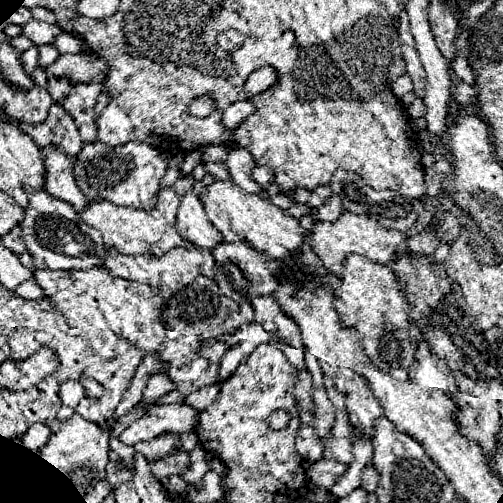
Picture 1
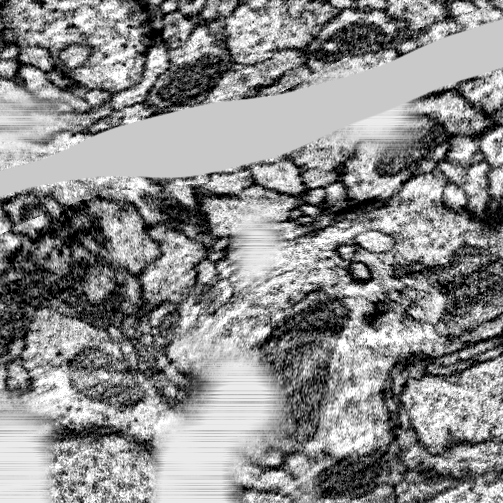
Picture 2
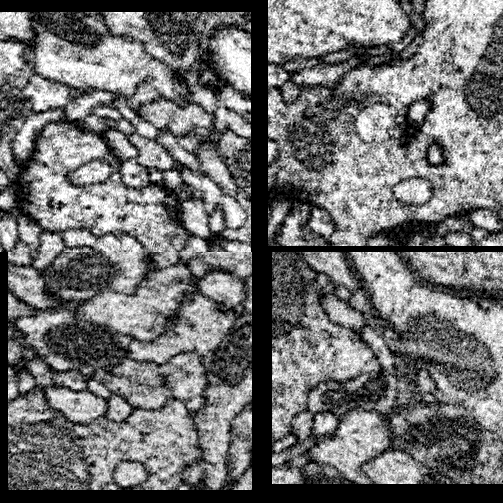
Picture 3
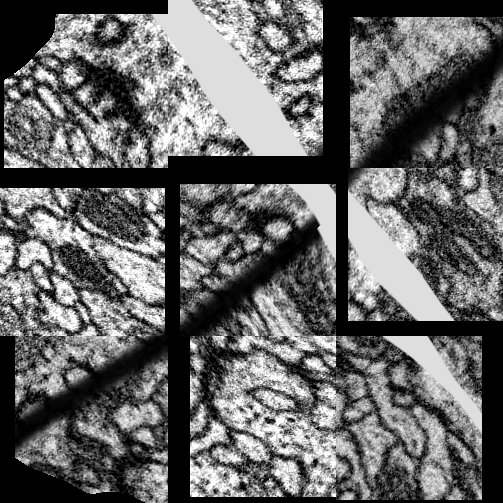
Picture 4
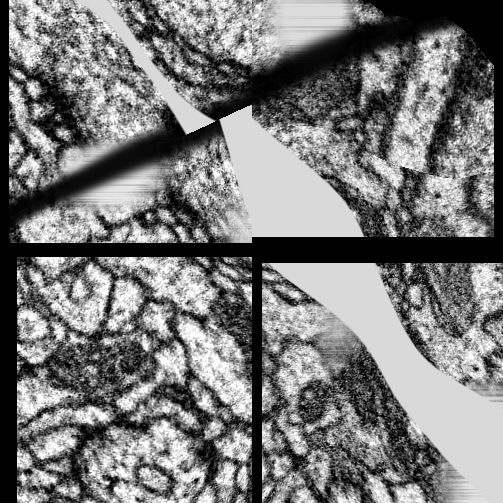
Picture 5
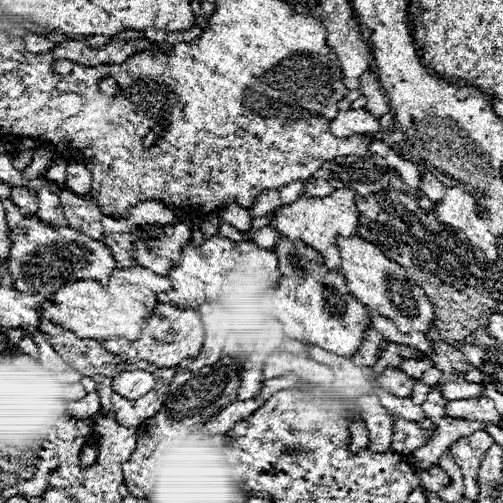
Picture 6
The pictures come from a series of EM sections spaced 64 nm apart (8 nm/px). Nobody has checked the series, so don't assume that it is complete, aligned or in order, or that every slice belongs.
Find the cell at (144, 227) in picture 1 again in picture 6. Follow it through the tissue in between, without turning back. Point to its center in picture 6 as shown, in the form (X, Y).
(97, 312)

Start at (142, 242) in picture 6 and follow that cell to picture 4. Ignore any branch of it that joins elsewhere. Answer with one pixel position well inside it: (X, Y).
(204, 250)

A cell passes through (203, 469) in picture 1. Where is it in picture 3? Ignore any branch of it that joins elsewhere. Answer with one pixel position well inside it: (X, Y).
(51, 245)

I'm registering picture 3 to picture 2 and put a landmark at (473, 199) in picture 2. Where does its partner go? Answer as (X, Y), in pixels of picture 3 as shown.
(303, 224)

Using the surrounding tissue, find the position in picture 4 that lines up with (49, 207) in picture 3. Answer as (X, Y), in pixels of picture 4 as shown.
(237, 406)

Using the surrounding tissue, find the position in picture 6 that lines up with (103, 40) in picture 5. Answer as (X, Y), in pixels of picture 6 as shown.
(28, 80)

